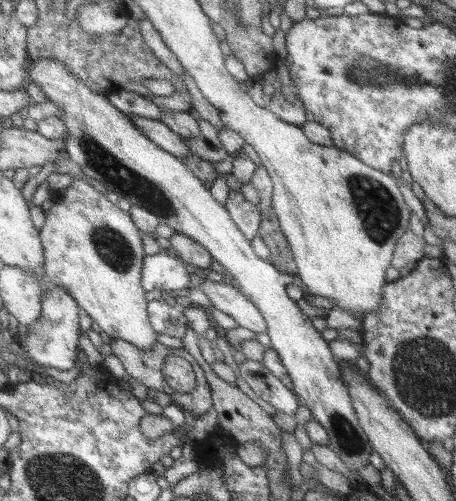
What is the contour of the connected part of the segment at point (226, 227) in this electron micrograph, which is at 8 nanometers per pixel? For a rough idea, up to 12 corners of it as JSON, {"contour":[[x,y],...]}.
{"contour":[[58,59],[85,177],[211,253],[264,315],[293,391],[356,472],[373,451],[339,360],[209,186]]}

